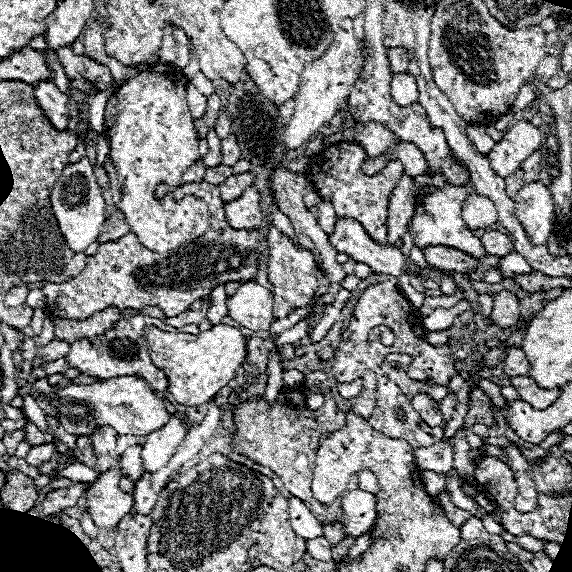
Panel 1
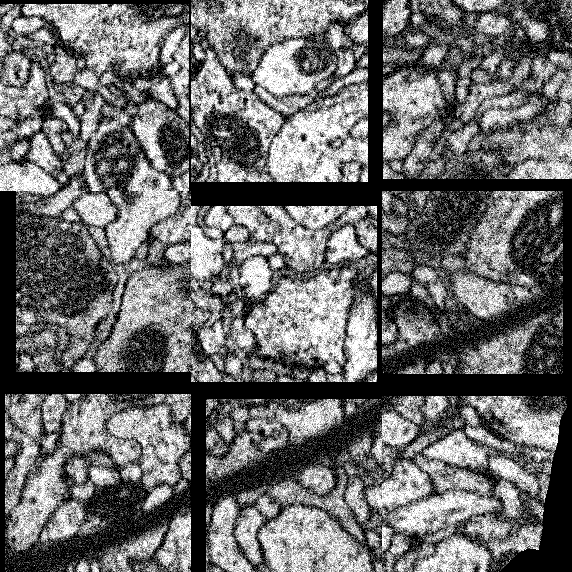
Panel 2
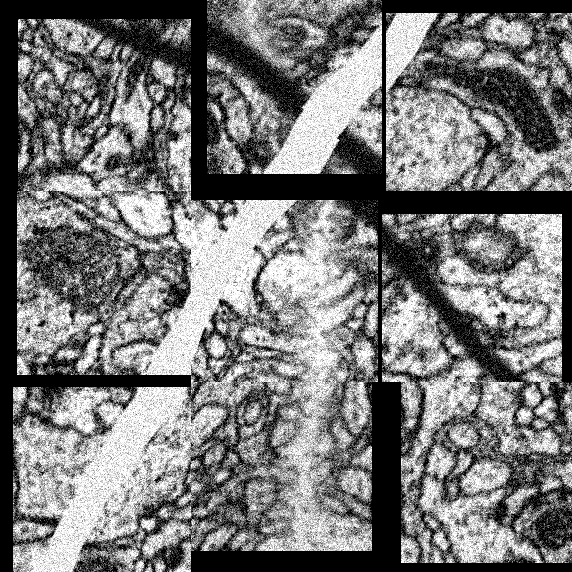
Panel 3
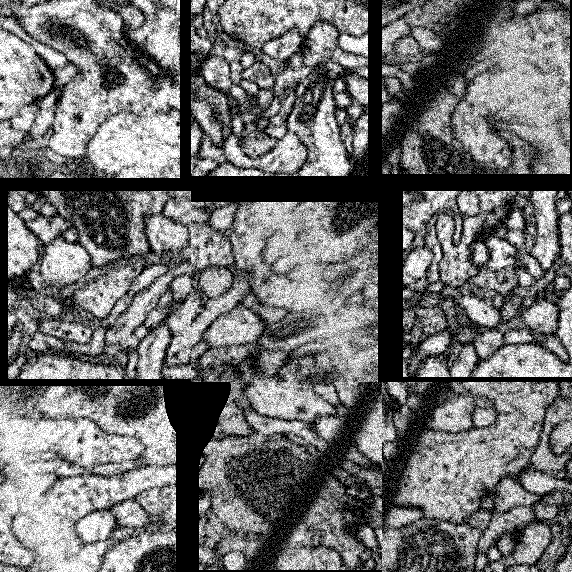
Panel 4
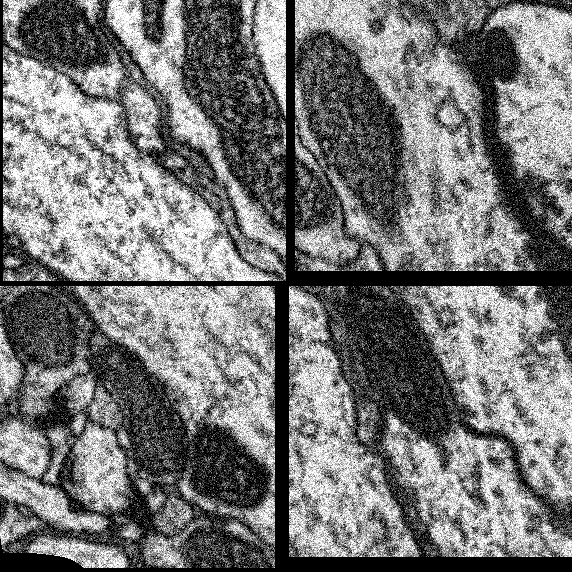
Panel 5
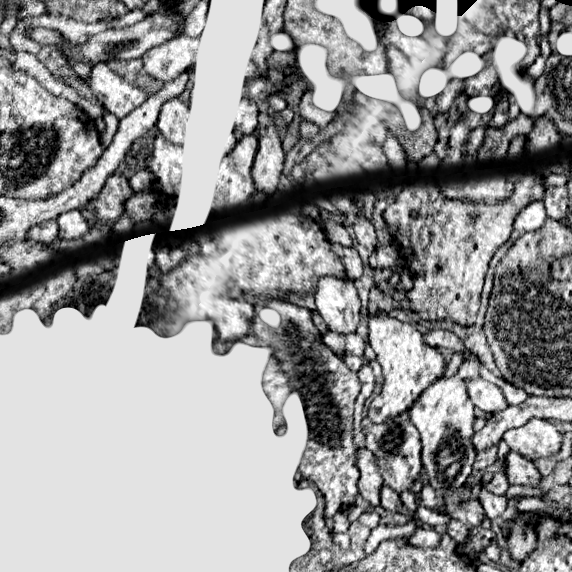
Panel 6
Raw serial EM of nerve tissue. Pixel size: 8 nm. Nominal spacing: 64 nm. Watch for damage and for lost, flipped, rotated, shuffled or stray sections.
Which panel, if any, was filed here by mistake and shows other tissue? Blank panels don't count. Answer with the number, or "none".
5

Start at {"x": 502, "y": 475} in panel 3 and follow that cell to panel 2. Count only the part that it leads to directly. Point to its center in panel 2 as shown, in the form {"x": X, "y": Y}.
{"x": 408, "y": 484}

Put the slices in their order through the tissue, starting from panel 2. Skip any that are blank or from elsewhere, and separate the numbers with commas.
2, 6, 1, 4, 3

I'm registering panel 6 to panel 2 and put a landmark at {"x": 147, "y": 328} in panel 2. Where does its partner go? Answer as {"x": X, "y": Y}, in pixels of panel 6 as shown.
{"x": 465, "y": 259}

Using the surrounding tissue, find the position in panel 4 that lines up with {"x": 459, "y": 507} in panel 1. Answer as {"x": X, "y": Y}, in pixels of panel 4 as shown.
{"x": 489, "y": 513}

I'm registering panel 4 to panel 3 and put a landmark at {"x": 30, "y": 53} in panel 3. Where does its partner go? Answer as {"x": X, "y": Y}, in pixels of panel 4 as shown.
{"x": 204, "y": 42}

